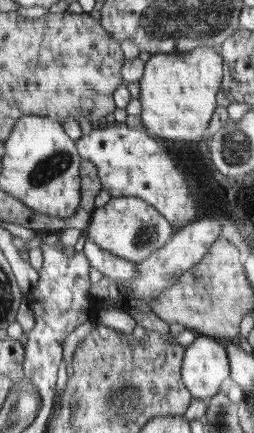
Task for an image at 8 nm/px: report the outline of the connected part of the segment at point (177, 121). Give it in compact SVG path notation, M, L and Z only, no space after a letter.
M197 47L182 55L153 55L145 63L140 83L142 123L150 135L172 141L199 142L206 138L208 123L217 108L216 97L223 81L223 57L212 47Z

